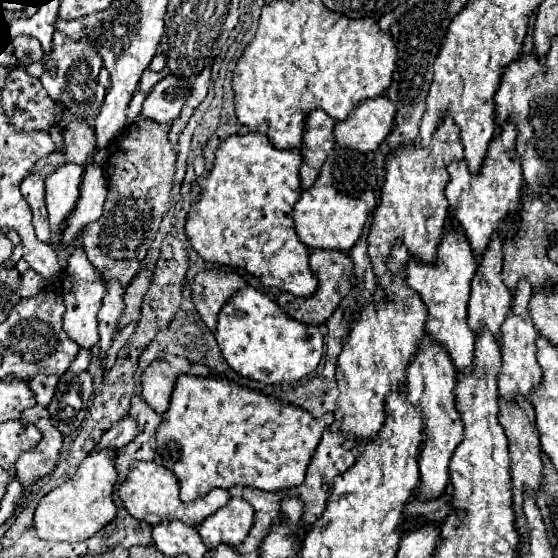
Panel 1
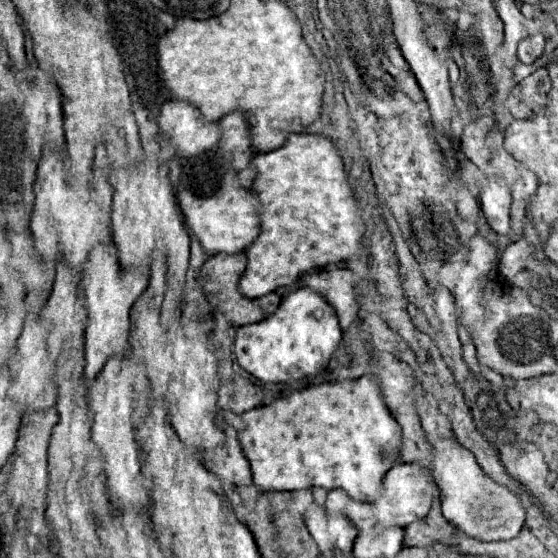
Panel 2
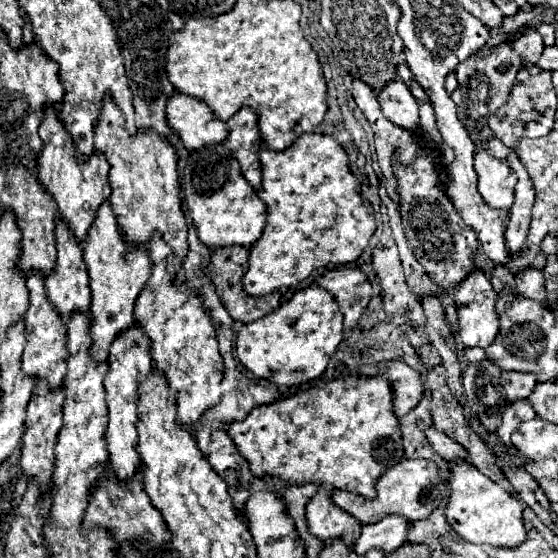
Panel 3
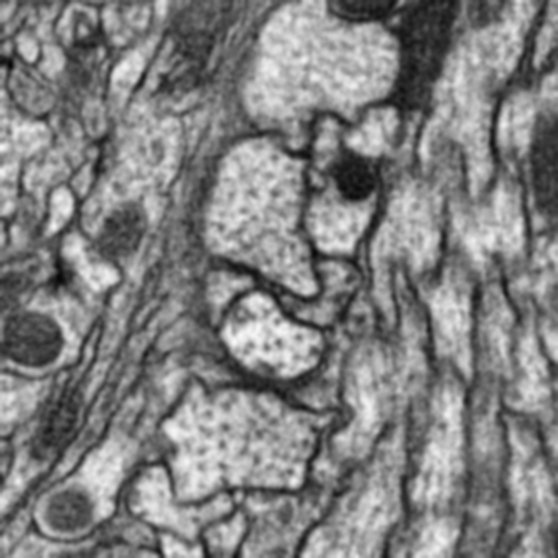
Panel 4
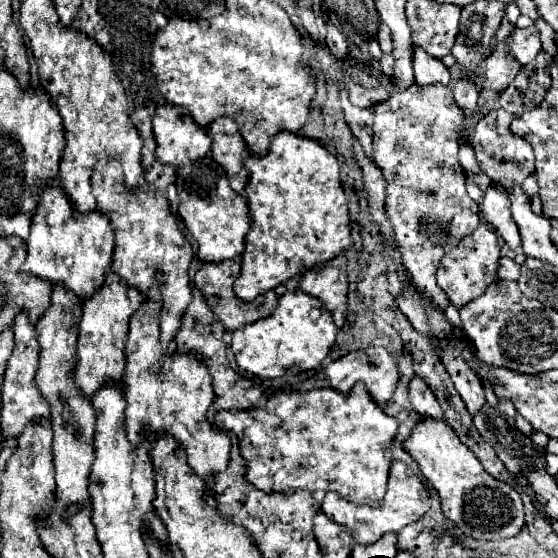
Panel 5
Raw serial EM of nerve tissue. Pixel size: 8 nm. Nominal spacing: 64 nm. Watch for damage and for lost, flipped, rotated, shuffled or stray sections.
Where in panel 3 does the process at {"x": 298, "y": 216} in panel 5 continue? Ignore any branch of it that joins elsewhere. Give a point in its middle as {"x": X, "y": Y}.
{"x": 315, "y": 217}

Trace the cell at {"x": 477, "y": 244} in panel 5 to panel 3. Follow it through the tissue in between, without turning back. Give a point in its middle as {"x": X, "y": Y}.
{"x": 475, "y": 301}

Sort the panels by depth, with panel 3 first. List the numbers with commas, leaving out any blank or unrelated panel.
3, 1, 2, 4, 5

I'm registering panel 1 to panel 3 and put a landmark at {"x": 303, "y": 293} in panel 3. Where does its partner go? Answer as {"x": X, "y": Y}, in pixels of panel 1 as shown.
{"x": 254, "y": 293}

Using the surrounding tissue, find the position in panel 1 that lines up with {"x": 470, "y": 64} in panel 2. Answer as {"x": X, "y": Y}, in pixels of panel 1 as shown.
{"x": 87, "y": 64}

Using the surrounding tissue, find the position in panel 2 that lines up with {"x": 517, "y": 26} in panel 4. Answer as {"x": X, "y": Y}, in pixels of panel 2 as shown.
{"x": 40, "y": 26}

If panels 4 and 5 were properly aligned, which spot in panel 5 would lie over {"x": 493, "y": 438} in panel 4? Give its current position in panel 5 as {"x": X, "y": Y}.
{"x": 64, "y": 438}

